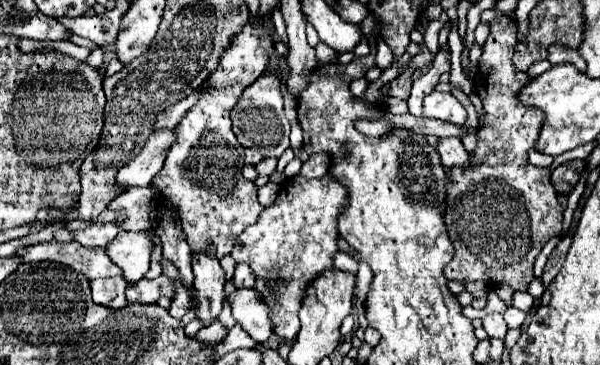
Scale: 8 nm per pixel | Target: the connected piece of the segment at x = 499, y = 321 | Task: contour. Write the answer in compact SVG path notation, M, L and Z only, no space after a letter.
M489 314L489 316L485 316L483 318L483 328L487 330L489 338L501 338L503 340L505 334L507 334L507 324L505 324L501 314Z

